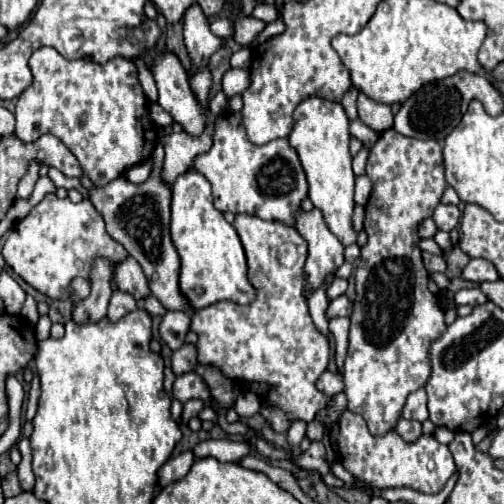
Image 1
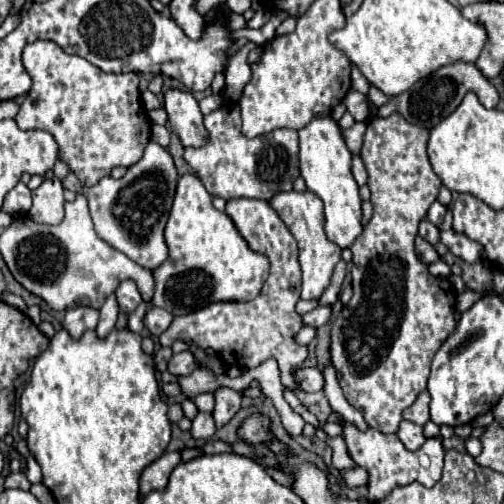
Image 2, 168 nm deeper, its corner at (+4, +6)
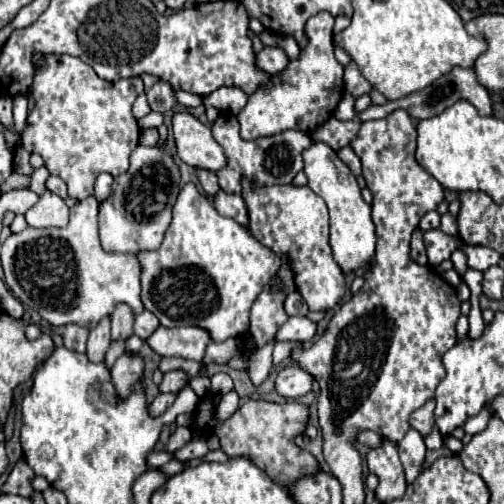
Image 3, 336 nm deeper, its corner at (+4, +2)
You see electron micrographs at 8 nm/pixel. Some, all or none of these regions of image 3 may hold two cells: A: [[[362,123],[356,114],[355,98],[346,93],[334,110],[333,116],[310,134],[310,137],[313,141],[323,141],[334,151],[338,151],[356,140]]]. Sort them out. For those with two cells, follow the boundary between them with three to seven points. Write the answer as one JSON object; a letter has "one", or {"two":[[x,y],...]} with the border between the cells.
{"A":{"two":[[332,116],[341,120],[349,120],[356,116]]}}

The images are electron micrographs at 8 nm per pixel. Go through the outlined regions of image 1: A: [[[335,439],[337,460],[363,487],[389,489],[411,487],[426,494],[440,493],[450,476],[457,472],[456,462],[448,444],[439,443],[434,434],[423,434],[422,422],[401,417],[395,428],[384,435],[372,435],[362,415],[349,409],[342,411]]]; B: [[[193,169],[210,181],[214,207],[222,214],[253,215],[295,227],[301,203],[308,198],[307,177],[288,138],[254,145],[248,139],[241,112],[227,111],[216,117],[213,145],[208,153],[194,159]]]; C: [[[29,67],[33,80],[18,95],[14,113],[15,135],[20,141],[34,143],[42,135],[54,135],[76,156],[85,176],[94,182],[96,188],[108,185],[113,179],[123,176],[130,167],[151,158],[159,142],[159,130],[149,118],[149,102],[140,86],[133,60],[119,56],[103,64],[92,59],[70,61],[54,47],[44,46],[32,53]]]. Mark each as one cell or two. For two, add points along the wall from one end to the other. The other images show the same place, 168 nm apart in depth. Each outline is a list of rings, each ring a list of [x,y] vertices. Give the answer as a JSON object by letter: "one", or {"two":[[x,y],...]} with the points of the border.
{"A":{"two":[[395,428],[408,441],[412,441],[423,434]]},"B":"one","C":"one"}

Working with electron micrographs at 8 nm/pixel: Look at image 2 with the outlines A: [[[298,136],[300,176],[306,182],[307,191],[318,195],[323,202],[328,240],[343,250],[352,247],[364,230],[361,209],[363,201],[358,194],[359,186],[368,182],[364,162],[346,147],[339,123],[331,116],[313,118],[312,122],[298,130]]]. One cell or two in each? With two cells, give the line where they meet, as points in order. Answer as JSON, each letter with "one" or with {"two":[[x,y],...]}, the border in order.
{"A":{"two":[[352,154],[350,170],[353,179],[359,185]]}}

